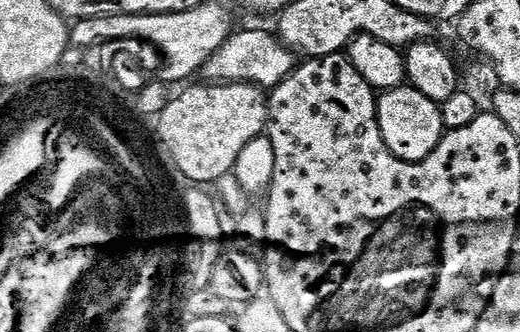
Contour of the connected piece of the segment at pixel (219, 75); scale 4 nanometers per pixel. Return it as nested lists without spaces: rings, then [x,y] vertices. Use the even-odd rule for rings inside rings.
[[[242,29],[231,32],[220,48],[212,51],[212,59],[200,70],[203,82],[212,85],[256,85],[263,91],[272,91],[296,68],[296,54],[273,32],[266,29]]]

